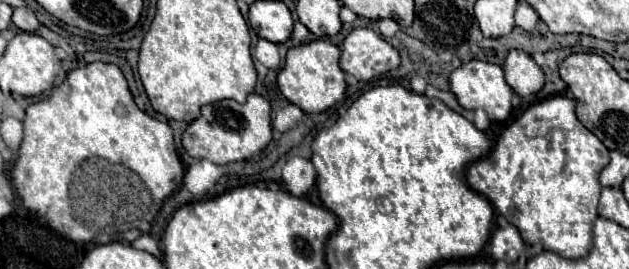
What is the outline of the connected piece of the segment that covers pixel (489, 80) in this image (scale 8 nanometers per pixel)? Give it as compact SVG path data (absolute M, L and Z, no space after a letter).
M473 59L473 61L461 65L459 69L455 69L449 77L449 83L451 83L451 91L457 95L457 101L465 109L485 109L485 113L489 115L491 121L505 121L509 117L513 89L507 85L501 65Z

